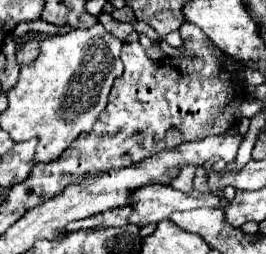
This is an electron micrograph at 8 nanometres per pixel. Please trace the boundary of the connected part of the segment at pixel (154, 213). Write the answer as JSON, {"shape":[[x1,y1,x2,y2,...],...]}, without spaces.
{"shape":[[148,185,136,193,136,205,132,205,130,223,144,227,148,223,160,223,162,219,170,219,176,211,190,211,198,207,218,207,220,197,214,193,182,193,168,185]]}

